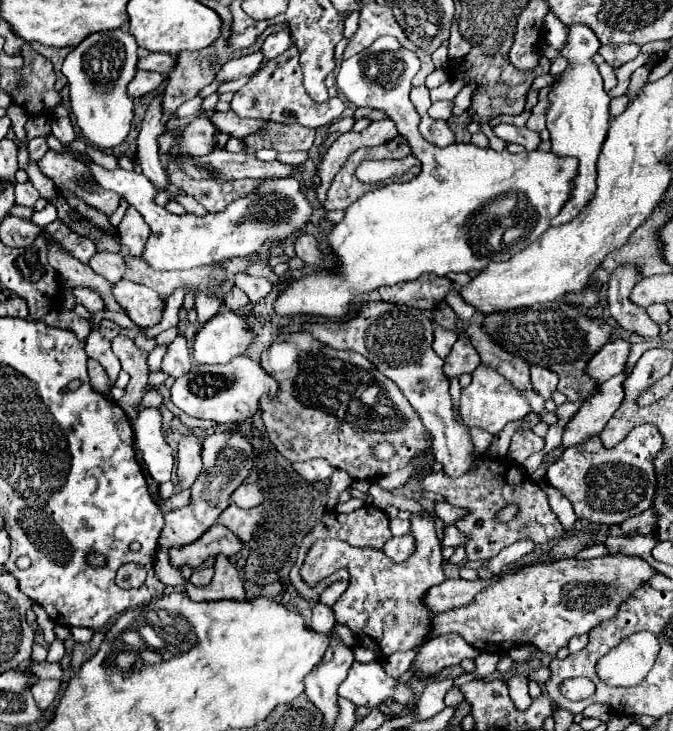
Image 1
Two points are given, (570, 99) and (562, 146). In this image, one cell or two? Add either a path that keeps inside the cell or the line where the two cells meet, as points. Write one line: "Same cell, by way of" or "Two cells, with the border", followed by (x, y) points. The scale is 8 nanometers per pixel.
Same cell, by way of (575, 134)

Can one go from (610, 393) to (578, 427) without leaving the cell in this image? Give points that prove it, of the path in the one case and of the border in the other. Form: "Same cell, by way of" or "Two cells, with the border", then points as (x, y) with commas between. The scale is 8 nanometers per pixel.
Same cell, by way of (596, 412)

